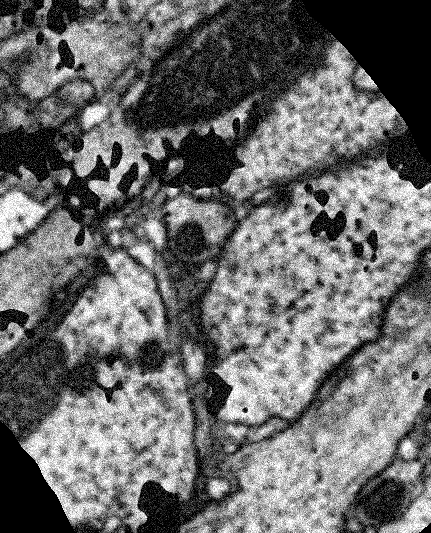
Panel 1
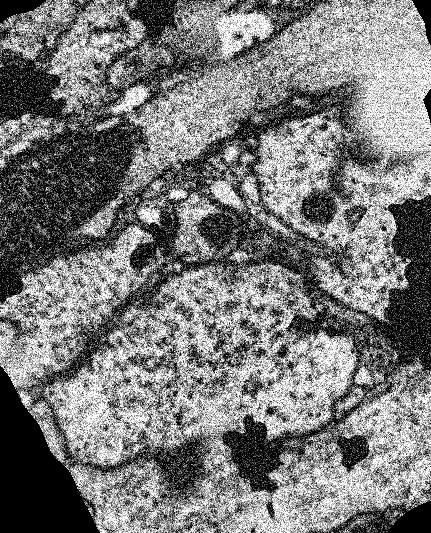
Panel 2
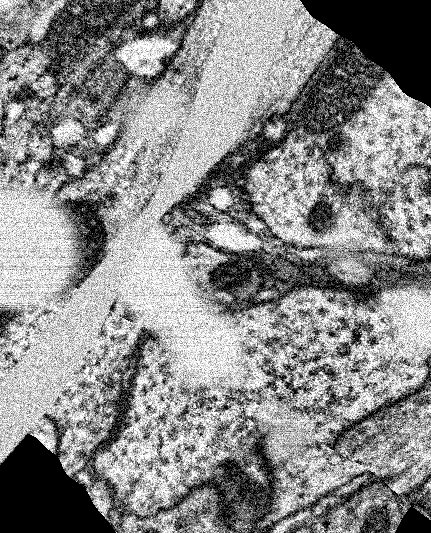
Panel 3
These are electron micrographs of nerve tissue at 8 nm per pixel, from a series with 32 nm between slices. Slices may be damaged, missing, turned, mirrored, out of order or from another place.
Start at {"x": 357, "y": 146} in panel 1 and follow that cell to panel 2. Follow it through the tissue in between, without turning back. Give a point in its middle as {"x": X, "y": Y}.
{"x": 58, "y": 307}

